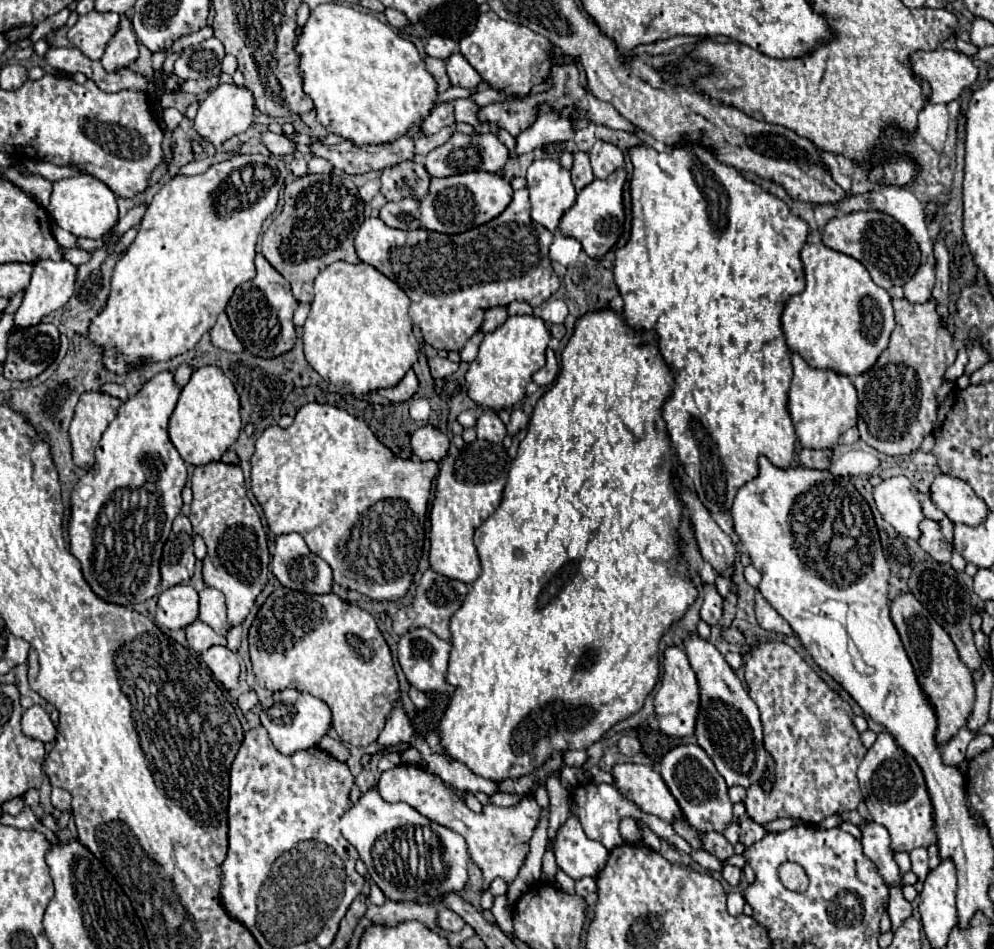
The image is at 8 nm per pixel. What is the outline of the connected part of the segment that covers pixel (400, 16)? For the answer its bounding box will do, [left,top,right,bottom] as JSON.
[383,8,409,28]

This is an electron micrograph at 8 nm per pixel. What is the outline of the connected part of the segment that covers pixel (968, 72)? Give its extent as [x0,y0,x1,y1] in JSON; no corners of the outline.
[911,48,977,104]

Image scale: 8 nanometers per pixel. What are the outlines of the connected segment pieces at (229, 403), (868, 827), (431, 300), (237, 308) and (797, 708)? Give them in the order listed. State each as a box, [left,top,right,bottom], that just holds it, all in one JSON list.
[[169,366,241,466],[859,820,901,886],[355,190,559,352],[227,254,297,358],[745,642,867,824]]

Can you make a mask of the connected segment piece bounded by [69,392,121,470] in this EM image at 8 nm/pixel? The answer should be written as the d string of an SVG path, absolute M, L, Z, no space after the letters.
M83 392L73 420L69 426L69 438L73 448L73 462L81 468L91 468L95 464L95 446L101 440L105 428L115 420L119 398L101 392Z

